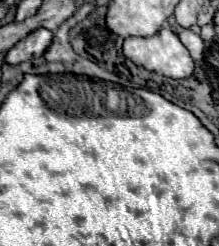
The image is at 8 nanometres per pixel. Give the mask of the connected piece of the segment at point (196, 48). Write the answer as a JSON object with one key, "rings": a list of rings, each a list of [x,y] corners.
{"rings":[[[181,29],[179,39],[189,49],[193,59],[201,59],[203,57],[203,39],[199,35],[195,35],[191,29]]]}

